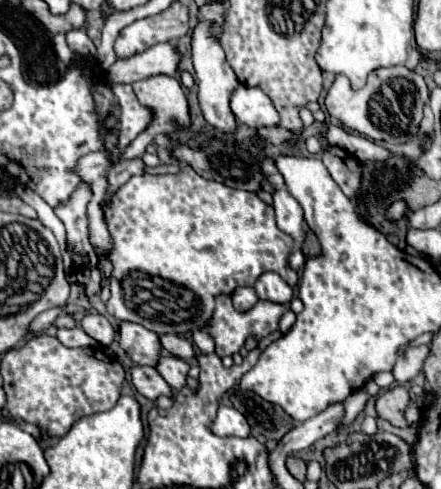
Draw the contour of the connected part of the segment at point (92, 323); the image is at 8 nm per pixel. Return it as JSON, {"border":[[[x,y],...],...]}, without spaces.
{"border":[[[86,314],[80,324],[82,324],[84,332],[88,336],[92,336],[96,342],[100,342],[102,346],[112,344],[116,332],[114,332],[114,328],[112,328],[112,324],[108,322],[106,316],[102,316],[102,314]]]}

